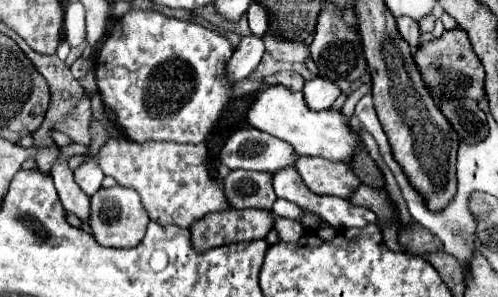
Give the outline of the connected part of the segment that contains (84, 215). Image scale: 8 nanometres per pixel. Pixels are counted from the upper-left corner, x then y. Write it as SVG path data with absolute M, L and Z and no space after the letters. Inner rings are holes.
M61 158L61 162L55 162L55 166L51 168L51 176L55 180L55 188L57 194L61 198L61 204L67 212L75 214L83 224L89 224L89 198L87 194L75 184L73 180L73 172L67 168L65 164L67 160Z

